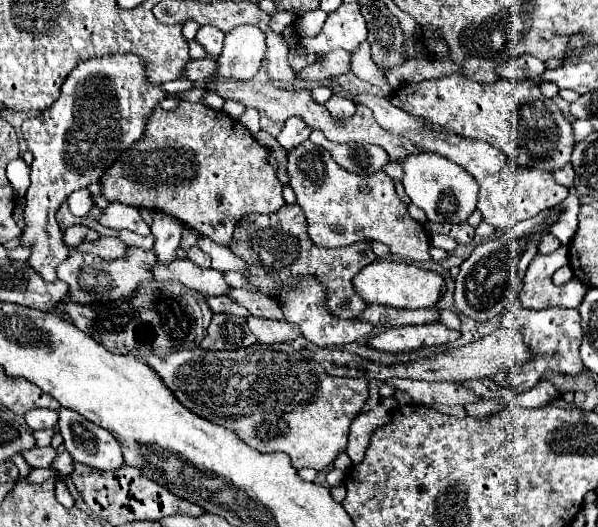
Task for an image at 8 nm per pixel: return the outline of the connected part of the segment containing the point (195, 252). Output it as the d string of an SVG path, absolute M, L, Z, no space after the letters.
M189 247L189 249L187 249L187 257L189 257L193 263L197 263L199 267L211 267L211 259L209 259L199 247Z

